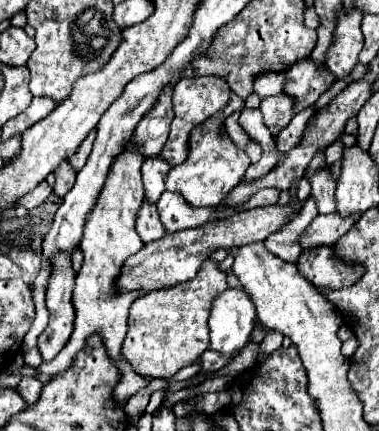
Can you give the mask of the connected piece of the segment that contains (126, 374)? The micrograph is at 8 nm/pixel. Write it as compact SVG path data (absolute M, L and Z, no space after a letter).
M127 145L125 151L117 157L115 165L111 167L111 173L107 175L105 187L97 199L95 211L87 219L83 241L79 245L85 259L83 259L83 265L81 265L81 271L75 279L75 289L73 289L75 331L69 337L63 351L53 361L41 363L37 367L37 377L43 373L51 375L51 377L65 373L67 369L71 369L77 353L87 345L87 339L91 335L99 335L103 339L107 353L113 359L115 367L121 371L121 377L119 377L117 385L113 387L113 401L117 407L123 407L133 393L149 387L149 383L151 383L147 377L135 373L133 367L121 355L121 343L123 343L125 327L127 327L127 311L129 311L131 303L143 295L143 291L119 291L117 289L117 281L119 281L119 273L123 269L123 263L127 261L127 257L131 257L139 249L143 249L143 241L135 231L137 211L141 209L143 199L145 199L143 197L143 183L139 177L141 165L143 165L143 157L139 157L139 153L135 153Z

